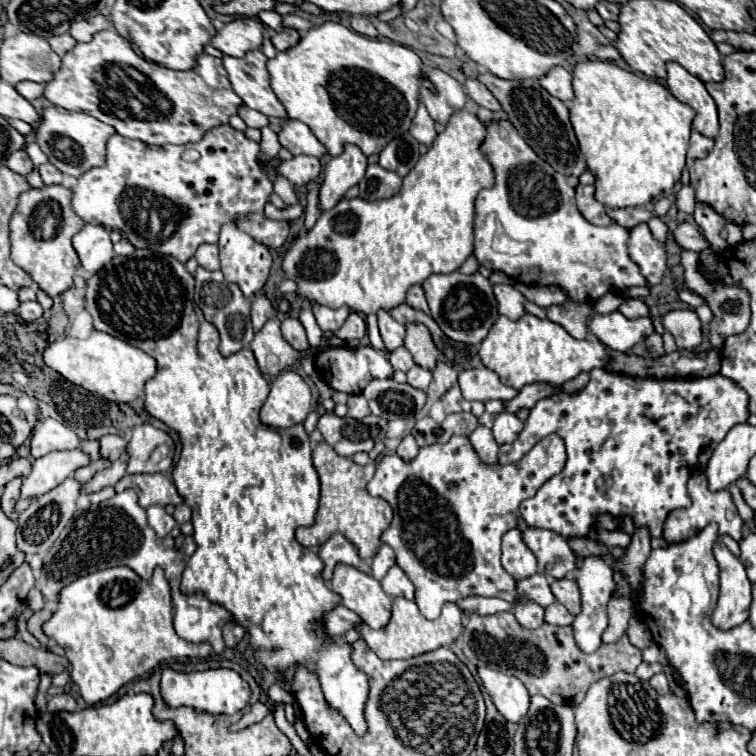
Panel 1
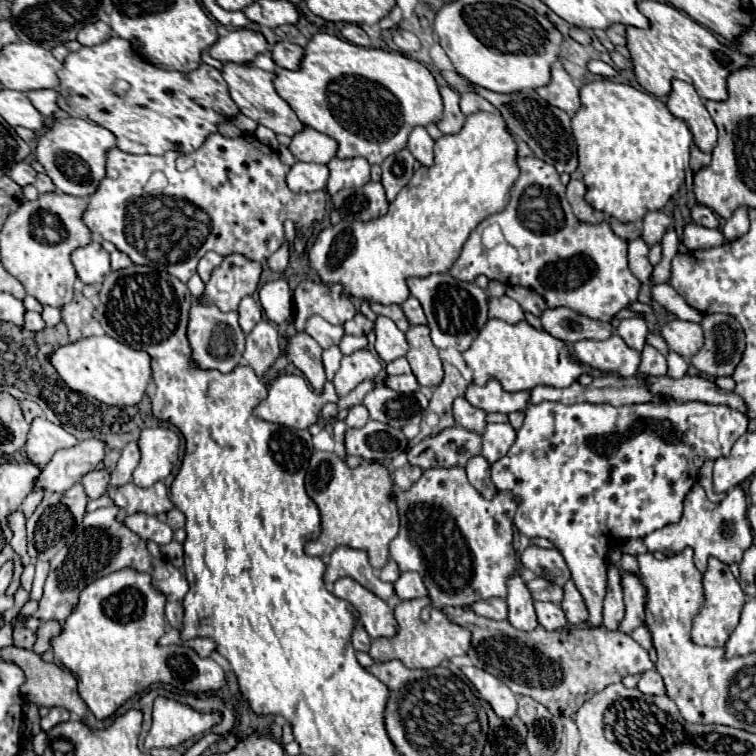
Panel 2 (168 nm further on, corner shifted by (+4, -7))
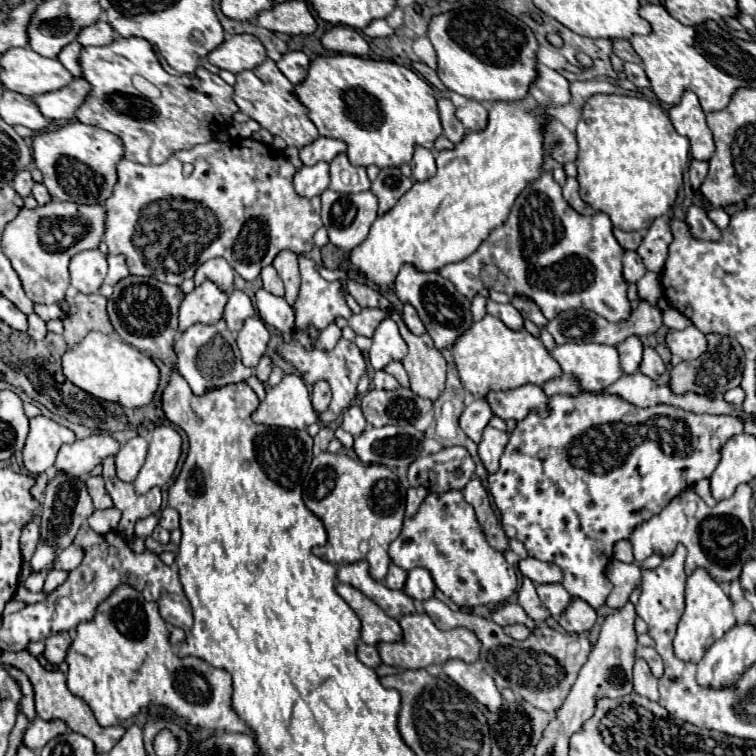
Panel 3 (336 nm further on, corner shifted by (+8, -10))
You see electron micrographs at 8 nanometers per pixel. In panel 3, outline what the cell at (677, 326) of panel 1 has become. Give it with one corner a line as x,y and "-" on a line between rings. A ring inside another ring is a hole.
688,326
684,330
670,330
666,334
666,346
680,360
694,360
706,350
706,336
696,330
696,326

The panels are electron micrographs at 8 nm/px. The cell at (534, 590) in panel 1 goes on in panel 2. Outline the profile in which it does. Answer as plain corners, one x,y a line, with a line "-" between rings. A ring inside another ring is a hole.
534,579
534,599
536,601
550,601
550,603
556,603
560,605
562,603
562,587
552,583
552,581
546,581
546,579

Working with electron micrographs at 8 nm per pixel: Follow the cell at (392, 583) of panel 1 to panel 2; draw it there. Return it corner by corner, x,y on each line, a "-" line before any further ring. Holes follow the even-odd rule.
414,571
412,573
402,573
400,579
394,583
394,589
396,589
396,595
402,601
428,595
428,589
426,589
422,577
418,573
414,573

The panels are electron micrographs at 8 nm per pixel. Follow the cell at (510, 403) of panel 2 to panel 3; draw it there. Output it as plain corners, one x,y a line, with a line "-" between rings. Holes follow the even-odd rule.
524,384
514,390
506,392
494,392
490,390
486,396
486,402
492,406
492,414
502,420
524,420
530,410
538,410
540,414
546,414
546,394
540,386

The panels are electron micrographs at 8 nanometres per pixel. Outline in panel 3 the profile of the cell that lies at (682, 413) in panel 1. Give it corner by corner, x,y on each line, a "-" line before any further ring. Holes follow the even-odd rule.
556,394
556,396
552,396
548,400
548,414
546,416
532,410
524,420
518,422
518,426
510,434
510,440
508,440
508,446
506,446
502,458
500,458
498,472
488,476
488,490
490,490
490,494
494,498
494,504
496,504
498,512
500,512
500,524
502,524
506,536
520,540
526,546
530,556
560,566
562,572
564,572
564,584
562,586
568,590
568,594
586,600
596,610
606,602
606,596
612,590
612,584
604,576
604,568
612,558
614,544
618,540
630,538
632,530
636,526
640,526
640,522
646,522
648,518
660,514
660,510
664,510
664,506
668,506
668,502
672,498
676,498
676,494
690,488
692,484
696,484
702,478
710,478
710,474
714,472
714,468
720,462
722,446
732,436
738,436
738,434
742,434
742,422
738,418
732,418
732,416
692,414
692,412
676,410
676,408
670,408
670,406
664,406
664,404
658,404
658,406
652,406
652,408
638,408
638,406
626,402
626,400
618,398
618,396
610,396
610,394
580,394
576,398
-
682,432
686,432
690,436
682,438

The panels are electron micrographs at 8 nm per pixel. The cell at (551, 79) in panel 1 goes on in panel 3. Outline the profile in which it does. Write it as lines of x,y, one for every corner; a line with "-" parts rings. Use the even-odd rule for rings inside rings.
538,64
538,78
530,86
530,96
542,108
548,108
548,110
560,108
572,102
568,80
560,72
546,68
542,64

